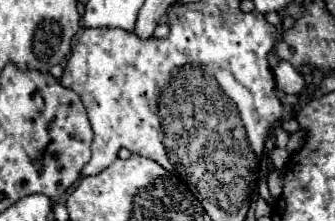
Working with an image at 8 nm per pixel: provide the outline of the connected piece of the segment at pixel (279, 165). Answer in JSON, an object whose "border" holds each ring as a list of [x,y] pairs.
{"border":[[[273,148],[269,152],[269,156],[271,160],[273,161],[273,165],[278,170],[283,170],[287,166],[287,163],[289,163],[289,157],[291,157],[291,154],[286,149],[280,149],[280,148]]]}

